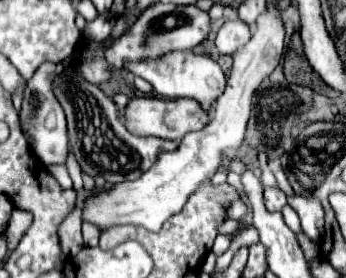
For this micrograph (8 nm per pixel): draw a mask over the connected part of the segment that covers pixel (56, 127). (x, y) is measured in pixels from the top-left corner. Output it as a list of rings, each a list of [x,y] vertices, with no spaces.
[[[44,62],[44,66],[36,68],[36,74],[28,80],[28,86],[24,90],[22,110],[20,110],[20,126],[26,134],[30,134],[36,140],[34,152],[40,158],[40,162],[48,164],[64,164],[68,154],[68,134],[66,134],[66,118],[64,110],[60,110],[60,102],[56,102],[56,96],[52,94],[52,74],[56,70],[62,70],[62,64]]]

